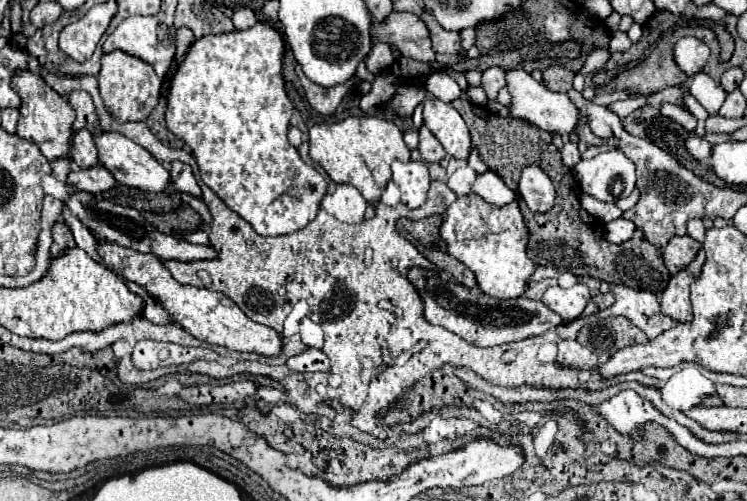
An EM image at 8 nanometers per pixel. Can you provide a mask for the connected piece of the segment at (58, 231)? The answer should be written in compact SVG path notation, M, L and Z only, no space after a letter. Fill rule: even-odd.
M55 223L55 225L53 225L53 229L51 229L51 235L53 235L51 257L61 255L67 247L75 247L73 235L71 235L71 231L69 231L69 227L67 227L65 223Z

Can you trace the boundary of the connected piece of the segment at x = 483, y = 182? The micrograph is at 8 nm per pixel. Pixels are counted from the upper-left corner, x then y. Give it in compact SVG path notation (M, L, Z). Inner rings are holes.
M495 171L481 173L473 185L473 193L483 197L487 203L499 205L499 207L507 205L515 199L515 193L499 179L499 175Z

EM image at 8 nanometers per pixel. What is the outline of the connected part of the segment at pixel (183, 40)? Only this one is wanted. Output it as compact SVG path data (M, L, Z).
M179 27L179 29L177 29L177 61L179 61L179 63L183 61L189 45L191 45L193 41L195 41L195 37L193 37L191 29L187 29L187 27Z

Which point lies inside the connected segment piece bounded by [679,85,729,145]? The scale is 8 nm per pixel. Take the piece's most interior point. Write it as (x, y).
(695, 107)

